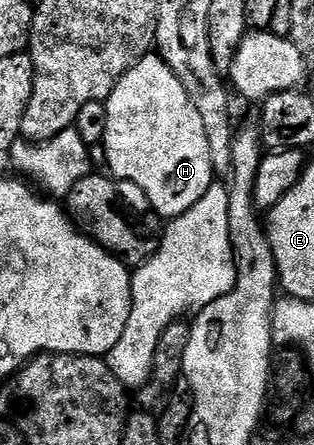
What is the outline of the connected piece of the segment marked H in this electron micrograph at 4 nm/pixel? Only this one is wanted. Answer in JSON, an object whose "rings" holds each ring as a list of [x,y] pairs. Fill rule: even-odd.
{"rings":[[[149,52],[130,67],[106,100],[103,150],[111,173],[121,183],[133,182],[164,220],[185,214],[214,185],[202,116],[198,116],[198,108],[194,108],[182,80],[156,52]]]}

